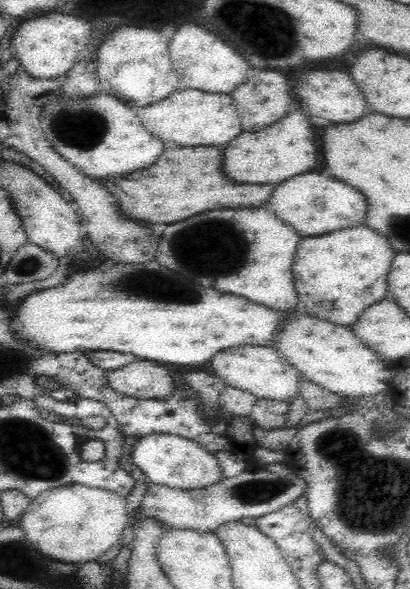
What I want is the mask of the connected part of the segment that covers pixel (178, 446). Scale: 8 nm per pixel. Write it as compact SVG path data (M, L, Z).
M153 433L139 436L131 453L132 461L142 470L148 484L182 490L198 490L222 481L222 469L216 455L199 443L179 435Z

